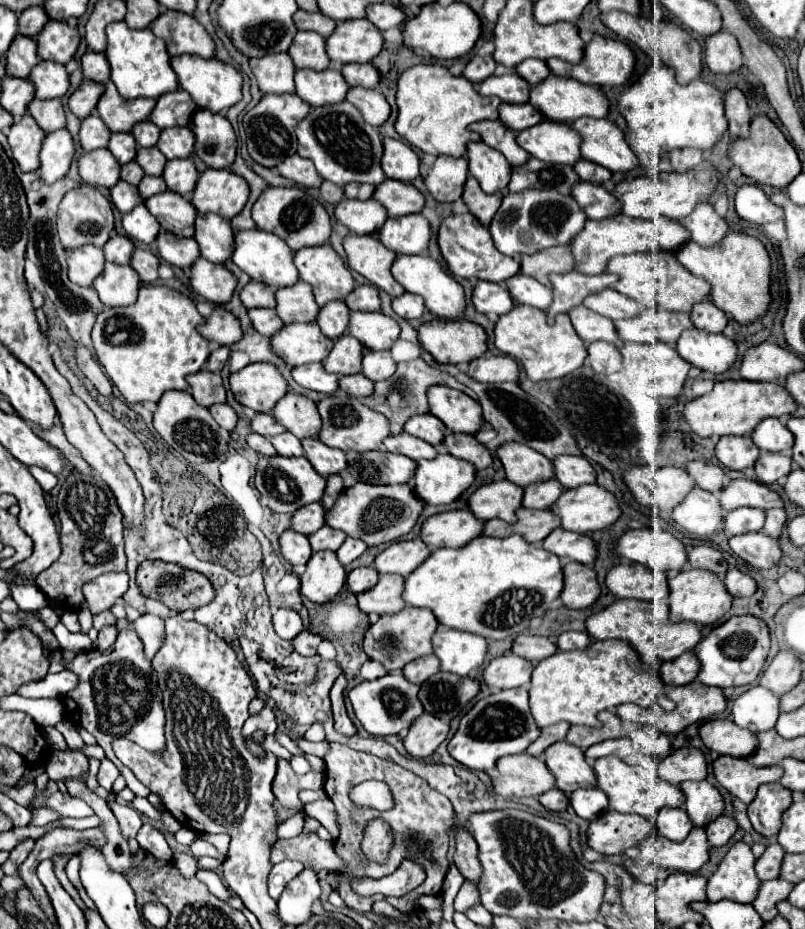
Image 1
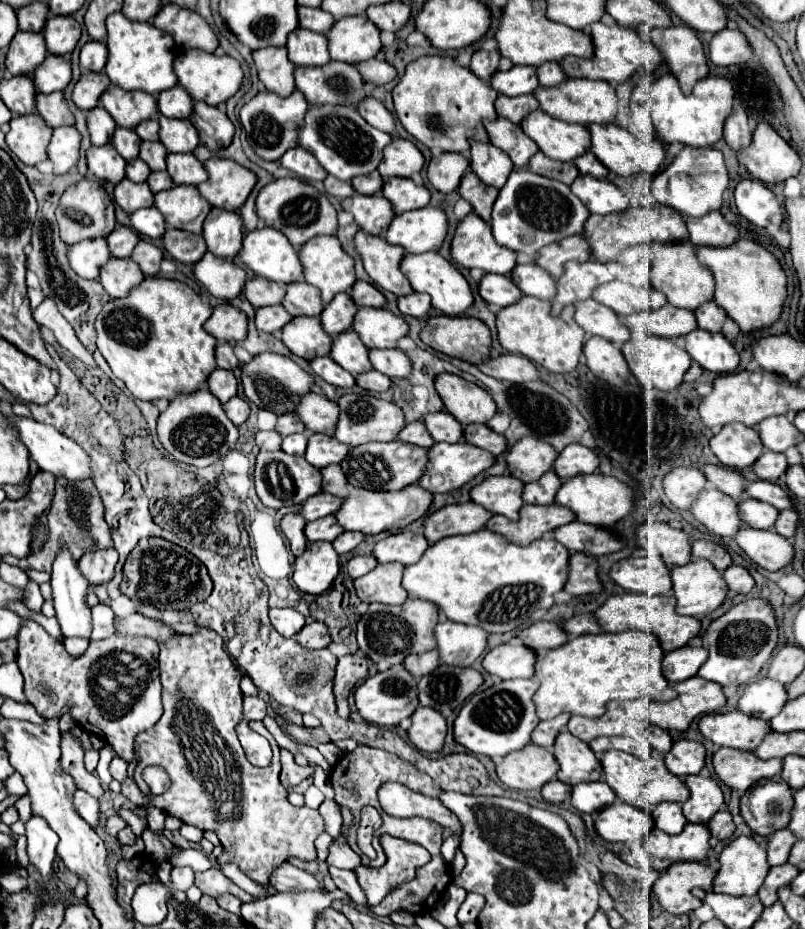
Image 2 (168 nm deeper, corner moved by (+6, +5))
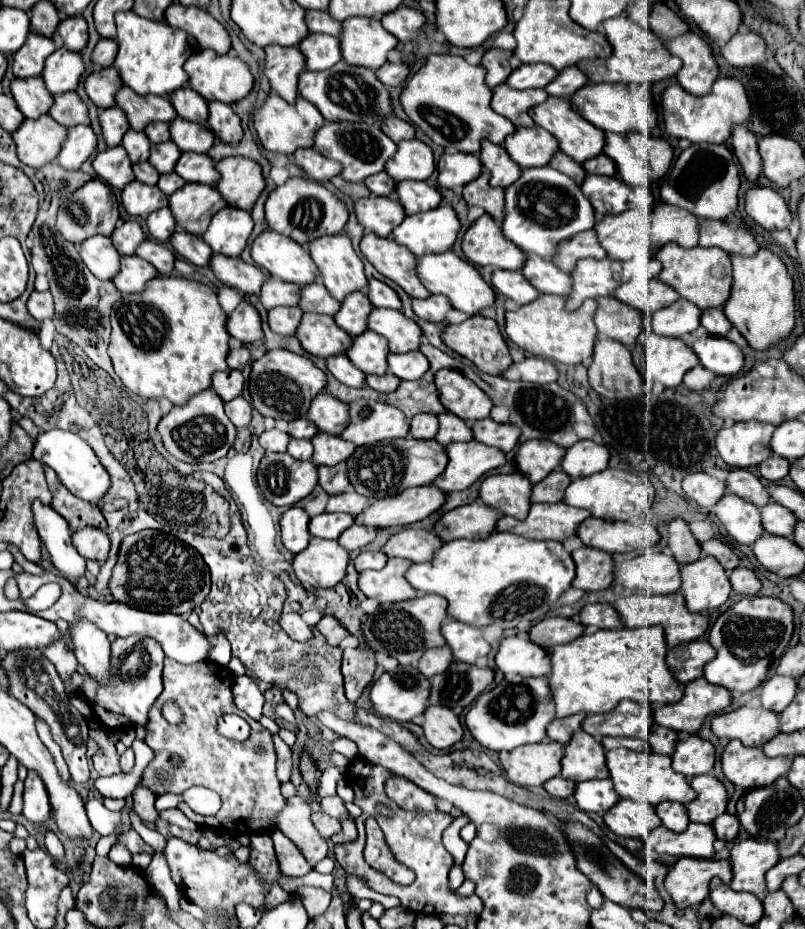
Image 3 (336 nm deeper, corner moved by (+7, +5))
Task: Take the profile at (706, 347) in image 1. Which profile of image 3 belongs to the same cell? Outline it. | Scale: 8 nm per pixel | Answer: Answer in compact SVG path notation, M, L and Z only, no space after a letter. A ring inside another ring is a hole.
M700 336L692 344L692 350L704 368L720 376L734 376L744 364L742 350L722 336Z

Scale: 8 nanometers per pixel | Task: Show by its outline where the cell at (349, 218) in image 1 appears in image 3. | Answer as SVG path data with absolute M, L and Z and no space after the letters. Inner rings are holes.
M368 196L358 198L354 202L354 214L358 222L366 228L366 232L374 232L378 236L390 236L392 230L404 220L404 208L396 198L386 196Z

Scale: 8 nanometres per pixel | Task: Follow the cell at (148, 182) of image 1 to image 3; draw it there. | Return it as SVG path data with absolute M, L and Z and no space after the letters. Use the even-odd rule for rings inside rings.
M170 172L170 174L160 174L160 180L158 180L158 184L156 184L164 194L174 194L178 188L182 188L184 186L184 180L178 176L178 174L174 174L174 172Z

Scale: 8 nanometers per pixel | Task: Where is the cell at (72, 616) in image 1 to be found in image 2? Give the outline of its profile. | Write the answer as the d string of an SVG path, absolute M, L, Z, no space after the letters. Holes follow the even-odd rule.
M61 548L53 560L53 570L51 570L51 588L53 588L53 602L55 602L55 612L57 620L61 624L61 632L65 638L91 638L91 608L87 606L87 592L89 584L83 574L79 574L77 560L71 556L67 548Z

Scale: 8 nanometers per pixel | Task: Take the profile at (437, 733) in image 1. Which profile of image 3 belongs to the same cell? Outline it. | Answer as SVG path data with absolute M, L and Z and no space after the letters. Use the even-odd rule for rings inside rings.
M428 706L422 714L420 726L424 730L426 740L438 750L446 750L456 744L464 732L458 716L442 706Z

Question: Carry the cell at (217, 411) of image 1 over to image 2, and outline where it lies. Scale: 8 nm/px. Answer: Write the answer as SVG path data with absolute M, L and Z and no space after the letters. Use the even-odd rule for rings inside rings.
M235 396L235 398L231 398L229 402L225 402L223 404L223 410L225 410L225 414L227 414L227 418L233 422L233 424L237 424L237 426L241 426L245 420L247 420L247 416L249 416L249 404L243 400L243 398L239 398L239 396Z

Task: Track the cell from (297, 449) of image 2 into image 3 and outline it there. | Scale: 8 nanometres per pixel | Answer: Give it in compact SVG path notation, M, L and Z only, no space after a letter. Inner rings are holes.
M292 438L290 444L288 444L288 454L298 458L298 460L310 460L312 452L314 452L314 448L312 448L310 440L296 440L296 438Z

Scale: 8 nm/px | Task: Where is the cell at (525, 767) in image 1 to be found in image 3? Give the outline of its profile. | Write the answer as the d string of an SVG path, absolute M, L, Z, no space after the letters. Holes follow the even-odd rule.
M538 742L514 748L500 756L506 778L518 786L542 786L560 774L564 746L558 742Z

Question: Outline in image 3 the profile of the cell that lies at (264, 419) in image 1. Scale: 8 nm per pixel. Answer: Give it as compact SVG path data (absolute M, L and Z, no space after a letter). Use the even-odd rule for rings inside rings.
M296 418L296 420L292 420L288 424L288 434L292 438L306 438L306 440L310 440L316 432L318 432L318 428L312 422L308 422L306 418Z

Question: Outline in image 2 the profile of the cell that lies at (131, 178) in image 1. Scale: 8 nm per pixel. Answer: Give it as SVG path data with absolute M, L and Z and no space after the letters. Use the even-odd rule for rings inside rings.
M135 158L135 160L127 162L127 178L129 180L133 180L133 182L145 182L149 174L151 174L151 168L143 160Z

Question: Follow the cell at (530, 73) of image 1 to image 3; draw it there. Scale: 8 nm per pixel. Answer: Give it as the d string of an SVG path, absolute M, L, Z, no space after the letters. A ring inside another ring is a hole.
M576 66L564 68L558 72L558 76L544 88L550 96L558 96L558 98L568 98L572 96L578 88L582 88L586 84L586 76L582 76L582 72Z

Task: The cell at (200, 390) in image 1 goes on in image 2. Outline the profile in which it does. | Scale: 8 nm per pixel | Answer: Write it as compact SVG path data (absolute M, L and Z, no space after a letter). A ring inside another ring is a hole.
M215 370L209 376L207 386L221 400L221 404L225 404L229 398L237 394L237 378L231 370Z

